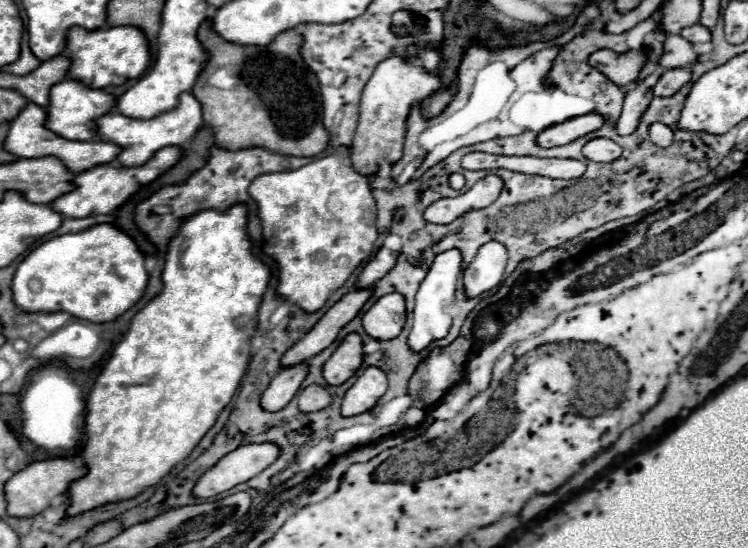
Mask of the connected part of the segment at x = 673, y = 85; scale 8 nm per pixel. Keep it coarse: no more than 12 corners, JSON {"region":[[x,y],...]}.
{"region":[[688,67],[666,69],[654,95],[670,97],[692,77]]}

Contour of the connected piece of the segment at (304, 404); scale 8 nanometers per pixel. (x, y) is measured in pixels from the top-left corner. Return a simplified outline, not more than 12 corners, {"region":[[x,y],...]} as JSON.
{"region":[[320,385],[300,391],[298,407],[304,413],[320,411],[332,395]]}

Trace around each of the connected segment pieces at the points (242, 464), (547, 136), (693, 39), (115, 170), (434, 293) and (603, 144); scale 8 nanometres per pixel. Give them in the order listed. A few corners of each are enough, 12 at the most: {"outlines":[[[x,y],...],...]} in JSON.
{"outlines":[[[272,443],[242,445],[210,467],[192,497],[212,499],[264,471]],[[598,113],[580,115],[538,133],[540,147],[566,145],[602,125]],[[700,23],[684,27],[680,35],[690,43],[710,39],[710,31]],[[156,151],[142,167],[74,175],[50,207],[70,219],[106,215],[182,157]],[[436,255],[416,293],[412,351],[446,337],[462,255]],[[590,139],[582,155],[590,161],[610,163],[622,155],[612,139]]]}

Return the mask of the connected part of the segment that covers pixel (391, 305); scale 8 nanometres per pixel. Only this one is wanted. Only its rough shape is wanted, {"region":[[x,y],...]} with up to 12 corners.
{"region":[[400,293],[380,297],[362,317],[378,341],[394,339],[406,321]]}

